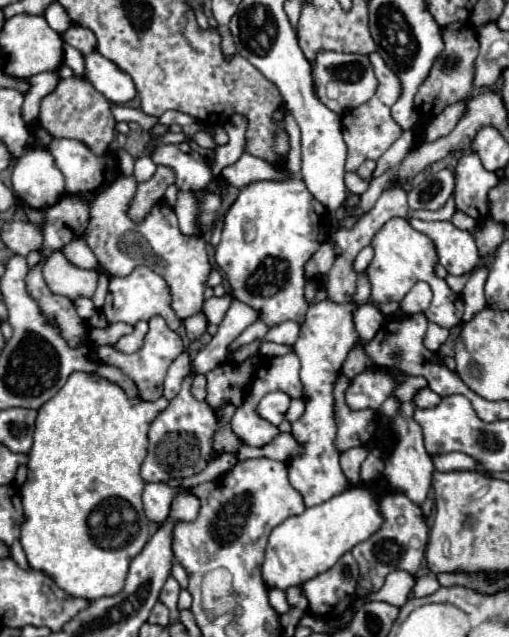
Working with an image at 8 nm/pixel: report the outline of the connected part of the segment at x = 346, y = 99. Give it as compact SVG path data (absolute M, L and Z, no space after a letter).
M320 51L316 63L312 67L312 79L318 87L318 99L324 99L328 107L336 113L346 109L354 109L366 103L376 93L376 77L368 55L352 55L352 53L336 53L336 51Z

